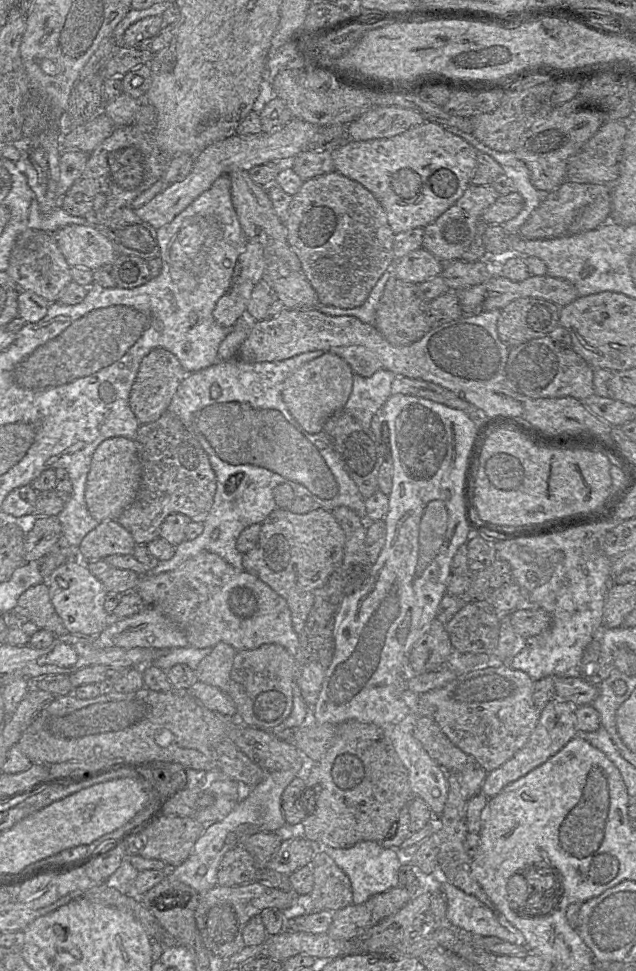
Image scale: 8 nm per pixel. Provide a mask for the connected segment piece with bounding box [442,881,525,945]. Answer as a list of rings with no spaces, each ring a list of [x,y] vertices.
[[[445,881],[442,890],[447,897],[447,922],[471,935],[497,937],[506,942],[525,945],[523,935],[513,933],[503,927],[495,913],[479,901],[475,896],[468,895],[451,883]]]

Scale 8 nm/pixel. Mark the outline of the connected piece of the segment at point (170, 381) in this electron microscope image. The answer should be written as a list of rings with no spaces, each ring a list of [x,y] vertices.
[[[155,348],[142,359],[129,397],[130,408],[141,425],[149,424],[163,415],[186,375],[178,358],[167,349]]]

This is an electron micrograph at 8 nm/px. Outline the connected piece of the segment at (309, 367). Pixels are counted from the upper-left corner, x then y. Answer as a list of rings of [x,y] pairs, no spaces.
[[[325,352],[298,368],[283,384],[283,400],[291,415],[310,434],[323,430],[325,421],[342,410],[353,386],[354,371],[340,356]]]

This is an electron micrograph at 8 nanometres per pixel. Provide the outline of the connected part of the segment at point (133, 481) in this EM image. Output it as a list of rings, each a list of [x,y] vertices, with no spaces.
[[[113,437],[94,451],[86,481],[85,501],[90,515],[99,523],[116,520],[135,500],[141,482],[141,461],[135,440]]]

